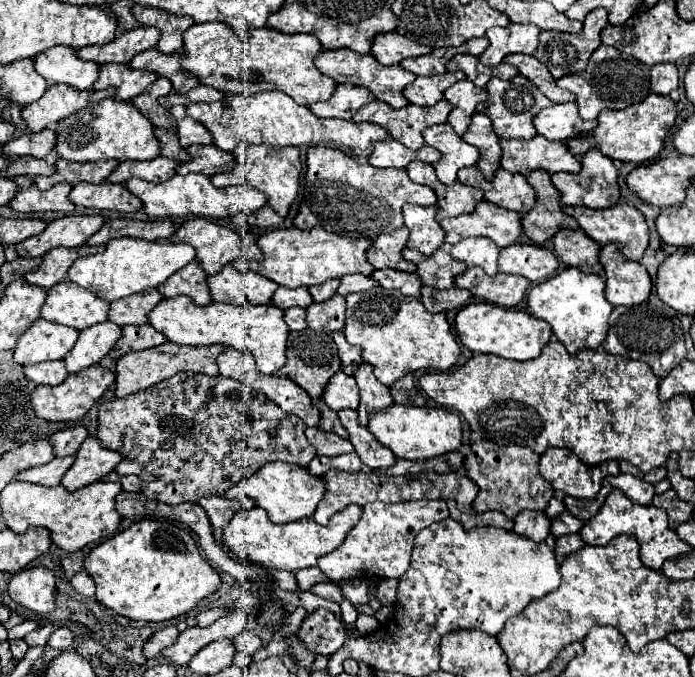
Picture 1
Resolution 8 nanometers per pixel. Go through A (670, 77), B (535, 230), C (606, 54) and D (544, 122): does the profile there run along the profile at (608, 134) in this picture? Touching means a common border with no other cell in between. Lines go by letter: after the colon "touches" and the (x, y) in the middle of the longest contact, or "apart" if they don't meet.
A: touches (661, 94)
B: apart
C: touches (623, 108)
D: touches (584, 134)

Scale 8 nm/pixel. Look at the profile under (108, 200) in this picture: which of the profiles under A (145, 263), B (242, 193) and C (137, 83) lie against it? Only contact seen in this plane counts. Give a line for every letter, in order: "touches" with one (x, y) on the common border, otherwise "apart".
A: apart
B: touches (135, 195)
C: apart

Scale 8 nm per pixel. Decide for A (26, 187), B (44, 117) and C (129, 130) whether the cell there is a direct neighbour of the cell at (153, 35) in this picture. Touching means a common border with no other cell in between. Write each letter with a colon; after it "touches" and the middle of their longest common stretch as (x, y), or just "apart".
A: apart
B: apart
C: apart

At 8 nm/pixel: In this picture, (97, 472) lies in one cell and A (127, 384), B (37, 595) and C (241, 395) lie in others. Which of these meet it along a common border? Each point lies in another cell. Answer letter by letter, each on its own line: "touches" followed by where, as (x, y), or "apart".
A: apart
B: apart
C: touches (112, 450)

